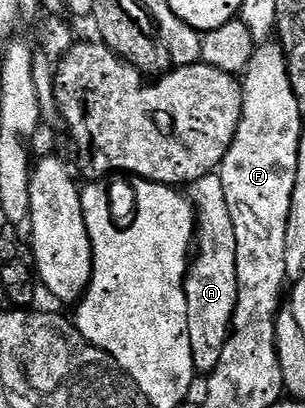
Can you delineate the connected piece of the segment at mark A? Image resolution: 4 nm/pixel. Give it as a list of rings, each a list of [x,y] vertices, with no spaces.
[[[211,174],[194,181],[192,199],[200,217],[196,224],[196,248],[202,253],[199,256],[197,253],[186,278],[190,340],[193,343],[195,369],[199,373],[209,374],[220,362],[222,351],[232,335],[234,311],[238,306],[238,267],[236,266],[238,243],[234,219],[230,216],[221,175]]]

